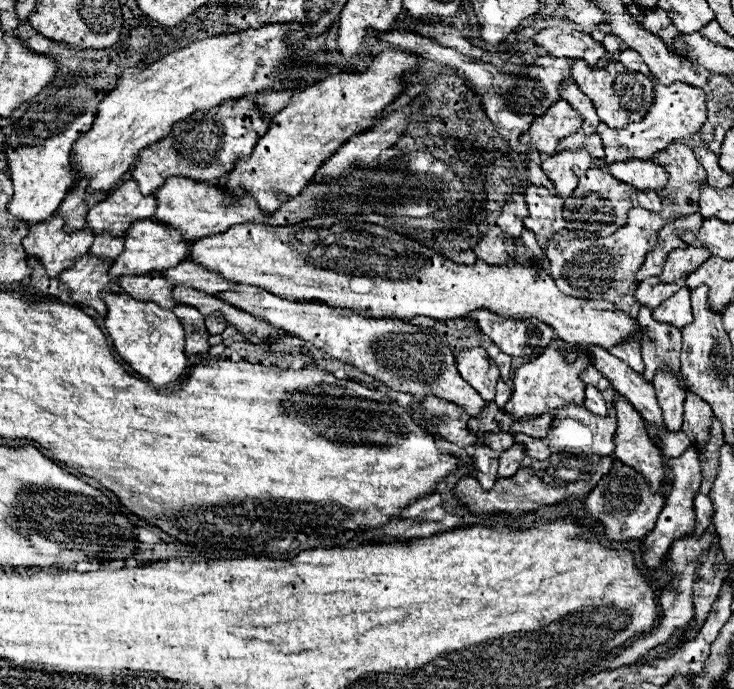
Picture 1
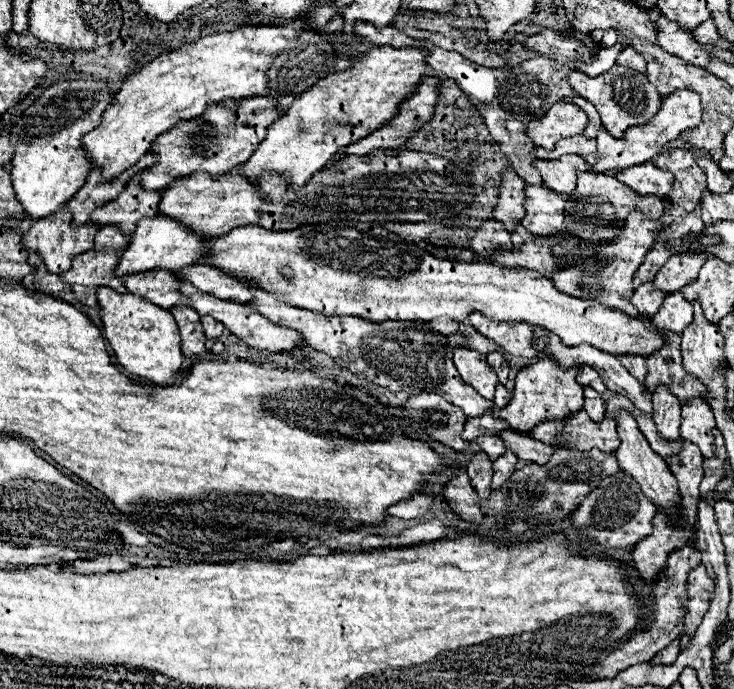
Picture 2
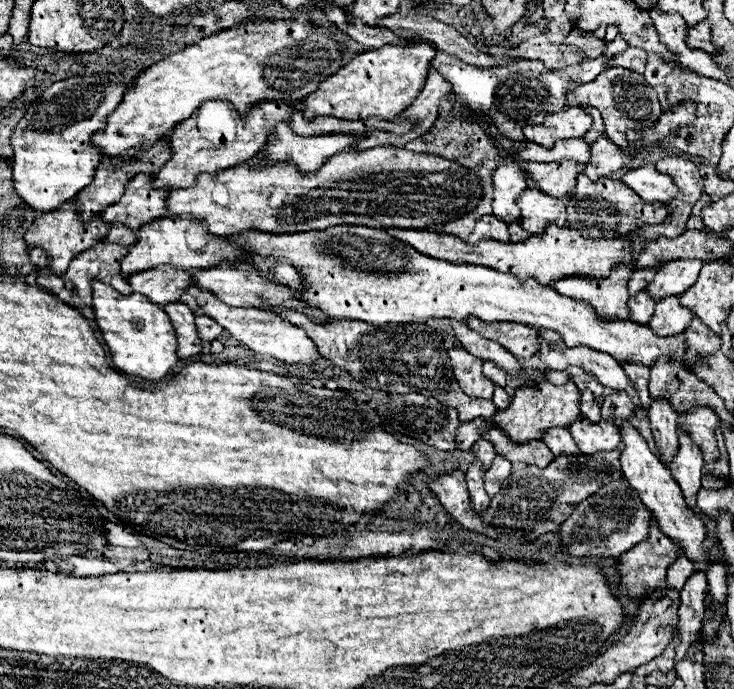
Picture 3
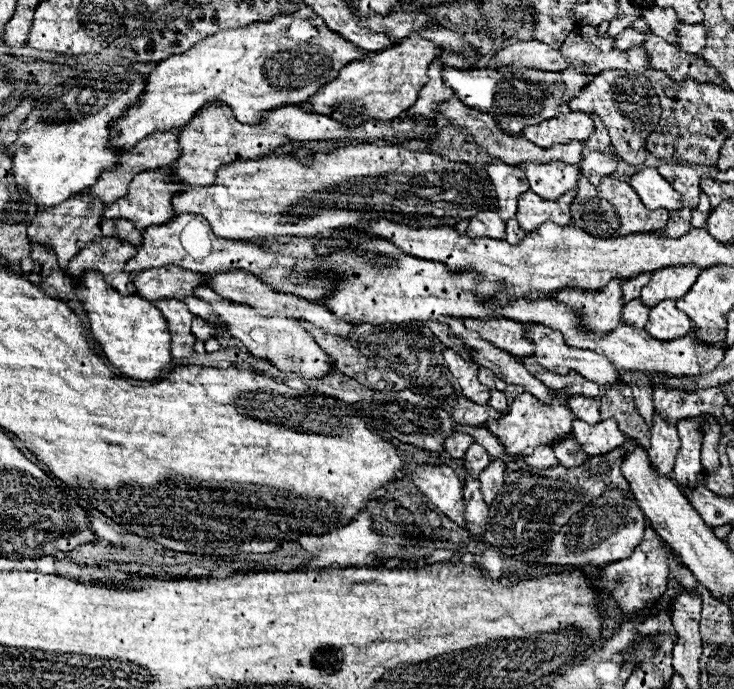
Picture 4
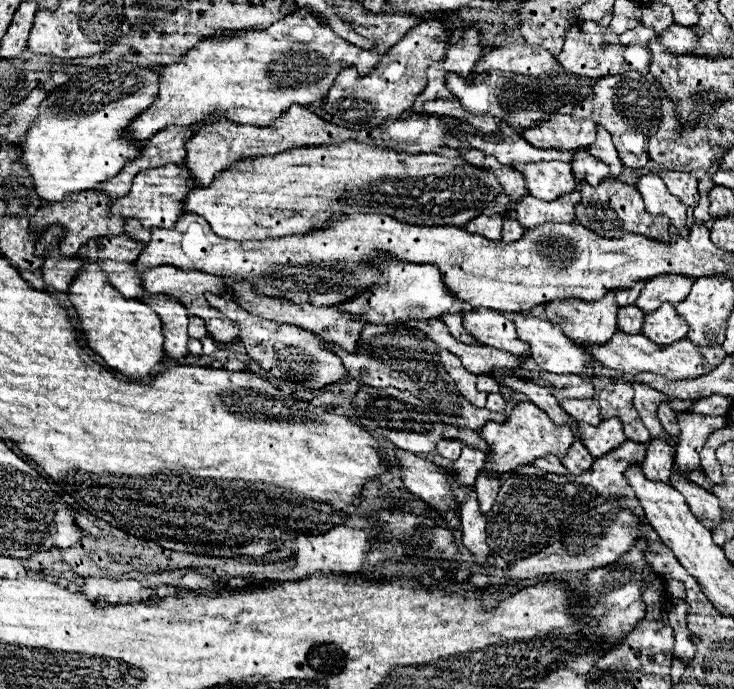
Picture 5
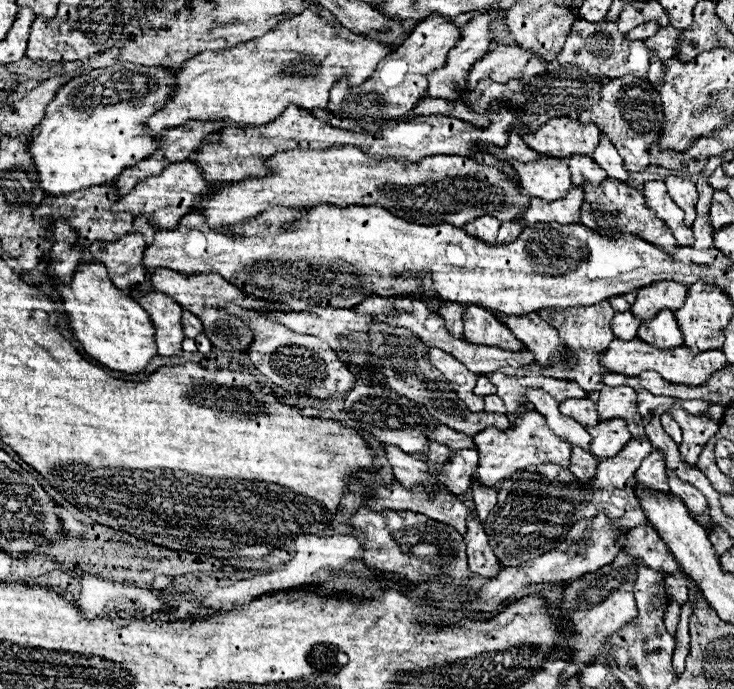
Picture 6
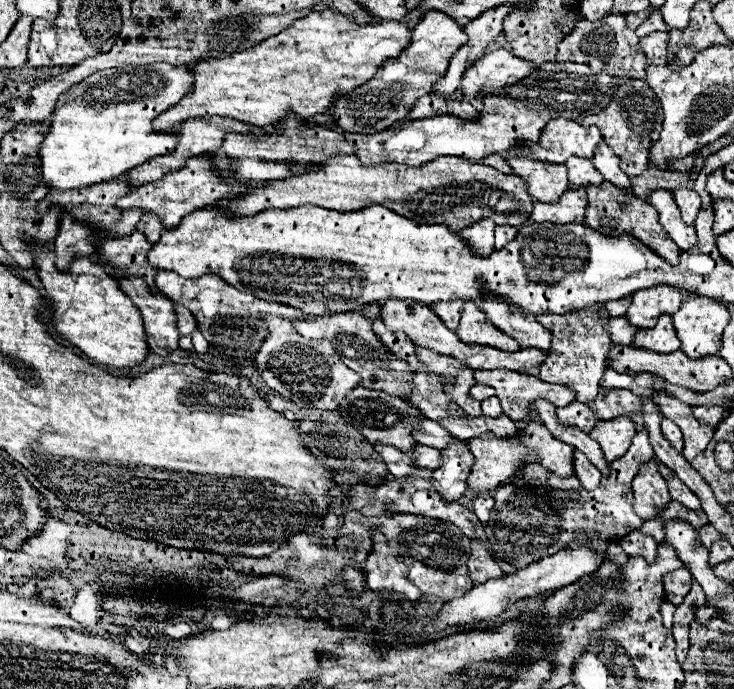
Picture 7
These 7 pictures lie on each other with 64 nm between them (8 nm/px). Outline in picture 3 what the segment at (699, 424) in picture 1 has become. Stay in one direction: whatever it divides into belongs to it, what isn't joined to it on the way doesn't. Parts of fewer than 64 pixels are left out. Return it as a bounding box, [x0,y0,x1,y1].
[678,406,718,462]

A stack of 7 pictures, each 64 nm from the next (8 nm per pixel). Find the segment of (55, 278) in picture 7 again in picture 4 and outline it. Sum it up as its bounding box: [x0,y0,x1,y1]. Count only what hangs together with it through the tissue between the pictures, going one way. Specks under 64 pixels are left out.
[78,272,172,380]

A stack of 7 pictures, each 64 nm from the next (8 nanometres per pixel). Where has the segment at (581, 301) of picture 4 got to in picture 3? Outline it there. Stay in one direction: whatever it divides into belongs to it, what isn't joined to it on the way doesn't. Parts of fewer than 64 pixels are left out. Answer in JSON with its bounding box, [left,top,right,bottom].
[552,264,634,318]

